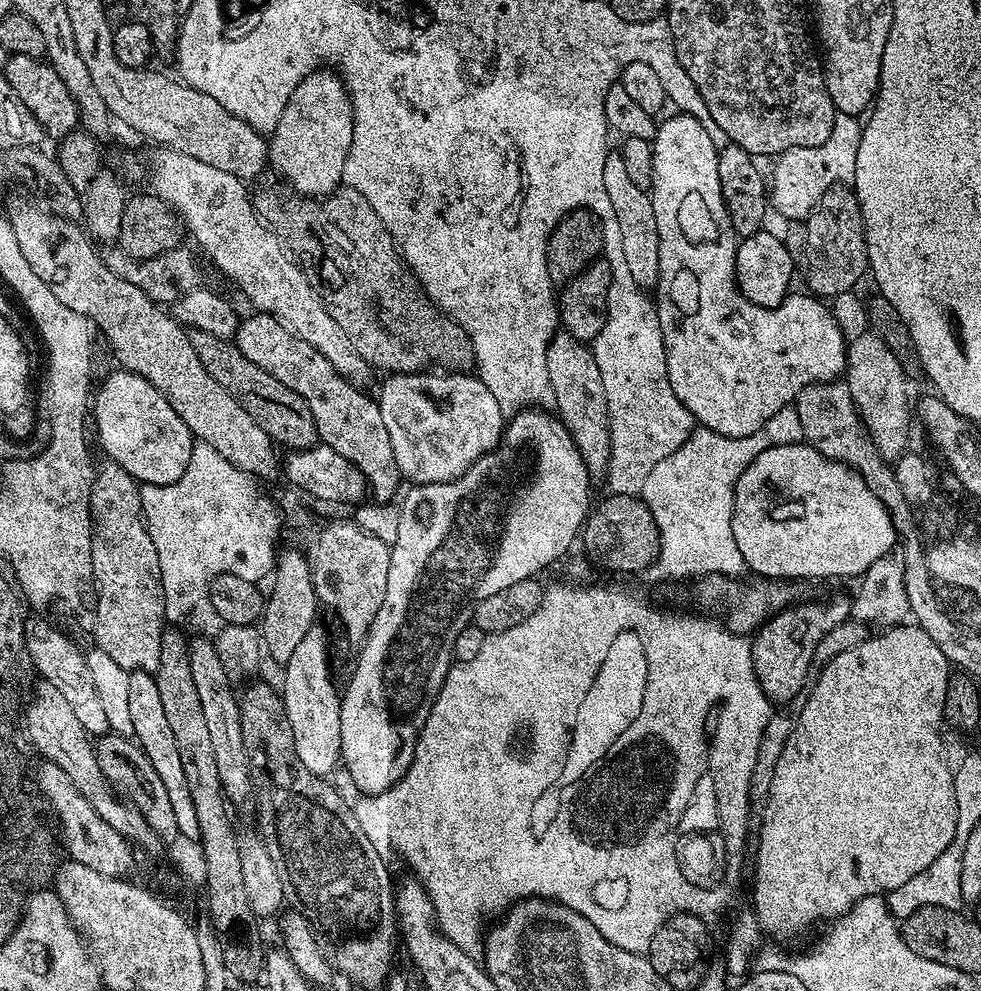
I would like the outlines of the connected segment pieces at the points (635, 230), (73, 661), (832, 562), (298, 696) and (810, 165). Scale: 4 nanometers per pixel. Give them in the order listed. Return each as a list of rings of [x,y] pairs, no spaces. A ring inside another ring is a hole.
[[[616,150],[609,151],[606,167],[602,170],[602,182],[606,185],[610,206],[614,206],[614,218],[618,218],[618,231],[622,233],[622,251],[626,257],[626,266],[630,269],[630,276],[642,289],[655,289],[660,239],[651,195],[631,180],[626,170],[626,162],[622,162],[619,151]]]
[[[27,621],[25,642],[32,660],[33,669],[50,686],[54,686],[67,699],[74,710],[78,722],[86,729],[89,736],[99,738],[109,731],[106,713],[102,701],[98,699],[98,689],[94,687],[94,677],[90,674],[87,655],[55,623],[50,621]]]
[[[803,442],[799,444],[779,444],[770,450],[763,450],[750,469],[750,474],[745,474],[736,484],[736,497],[734,498],[734,510],[732,511],[732,529],[734,530],[734,542],[742,550],[742,558],[747,571],[760,578],[770,580],[783,580],[785,582],[797,582],[796,580],[836,580],[839,576],[853,576],[859,578],[864,575],[878,558],[889,555],[897,547],[898,537],[894,530],[892,514],[882,506],[878,494],[866,486],[864,479],[856,472],[852,471],[847,464],[839,464],[814,450],[808,444]]]
[[[314,626],[302,638],[301,644],[294,649],[294,654],[282,666],[284,672],[284,709],[294,734],[294,750],[302,758],[302,766],[315,776],[331,777],[331,772],[341,763],[342,718],[340,717],[341,693],[336,692],[332,681],[332,668],[328,665],[328,636]]]
[[[837,112],[834,120],[834,130],[826,142],[814,147],[795,147],[788,150],[775,161],[774,172],[770,174],[770,202],[790,222],[802,222],[810,217],[827,190],[835,185],[852,183],[854,170],[857,169],[858,146],[861,145],[862,127],[857,117]]]

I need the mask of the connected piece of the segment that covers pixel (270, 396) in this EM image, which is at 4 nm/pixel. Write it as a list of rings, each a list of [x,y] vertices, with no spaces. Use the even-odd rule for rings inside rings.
[[[191,330],[188,332],[188,337],[190,346],[194,346],[194,354],[198,354],[198,362],[202,362],[202,366],[206,366],[206,374],[210,374],[210,378],[214,378],[214,382],[218,382],[218,386],[222,386],[222,390],[229,392],[242,406],[242,410],[246,410],[246,414],[250,414],[250,418],[254,418],[254,422],[258,422],[258,426],[262,426],[262,430],[266,430],[266,434],[277,445],[285,444],[285,449],[299,450],[311,448],[313,444],[317,443],[314,414],[310,414],[308,403],[302,398],[298,398],[298,394],[294,394],[294,390],[290,390],[290,386],[282,386],[282,382],[278,382],[278,378],[266,374],[266,370],[262,370],[262,366],[254,366],[254,362],[250,362],[246,358],[246,354],[242,354],[242,350],[238,350],[232,340],[223,340],[221,336],[206,334],[206,330]]]

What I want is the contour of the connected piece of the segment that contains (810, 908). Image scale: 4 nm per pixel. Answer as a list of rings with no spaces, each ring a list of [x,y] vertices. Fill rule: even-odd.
[[[905,622],[905,623],[902,623],[902,624],[897,624],[897,625],[896,625],[896,627],[895,627],[895,628],[886,628],[886,629],[883,629],[883,630],[880,630],[880,631],[877,631],[877,633],[878,633],[878,634],[877,634],[877,636],[875,636],[875,634],[874,634],[874,635],[871,635],[871,636],[870,636],[870,637],[869,637],[869,638],[867,638],[867,639],[866,639],[866,640],[864,640],[864,641],[863,641],[863,642],[861,642],[861,644],[860,644],[860,645],[856,645],[856,646],[854,646],[854,648],[853,648],[853,649],[852,649],[852,650],[846,650],[846,652],[845,652],[845,653],[842,653],[842,654],[838,654],[838,656],[837,656],[837,657],[834,657],[834,659],[832,659],[832,660],[831,660],[831,661],[829,661],[829,662],[828,662],[828,663],[827,663],[827,664],[825,664],[825,665],[824,665],[824,667],[823,667],[823,668],[821,668],[821,669],[819,669],[819,672],[818,672],[818,676],[820,676],[820,677],[818,677],[818,678],[817,678],[817,680],[816,680],[816,677],[815,677],[815,680],[814,680],[814,683],[813,683],[813,684],[812,684],[812,693],[811,693],[811,694],[810,694],[810,698],[809,698],[809,701],[808,701],[808,702],[806,702],[806,708],[805,708],[805,710],[804,710],[804,711],[803,711],[803,712],[802,712],[802,714],[801,714],[801,717],[800,717],[800,718],[798,718],[798,722],[797,722],[797,723],[796,723],[796,725],[795,725],[795,726],[794,726],[794,730],[793,730],[793,731],[792,731],[792,733],[791,733],[791,734],[790,734],[790,738],[789,738],[789,739],[788,739],[788,741],[787,741],[787,742],[786,742],[786,746],[785,746],[785,748],[783,748],[783,749],[782,749],[782,758],[778,758],[778,762],[777,762],[777,763],[776,763],[776,765],[775,765],[775,766],[774,766],[774,778],[773,778],[773,779],[772,779],[772,781],[771,781],[771,782],[770,782],[770,794],[769,794],[769,795],[768,795],[768,802],[767,802],[767,804],[765,804],[765,805],[764,805],[764,815],[763,815],[763,817],[762,817],[762,823],[764,823],[764,825],[762,825],[762,826],[761,826],[761,828],[760,828],[760,845],[758,845],[758,846],[757,846],[757,848],[756,848],[756,881],[754,881],[754,882],[753,882],[753,884],[752,884],[752,904],[753,904],[753,905],[752,905],[752,904],[751,904],[751,907],[752,907],[752,908],[753,908],[753,909],[754,909],[754,911],[755,911],[755,913],[756,913],[756,921],[758,921],[758,922],[759,922],[759,924],[760,924],[760,926],[761,926],[761,929],[763,929],[763,931],[764,931],[764,932],[765,932],[765,933],[767,933],[767,935],[768,935],[768,932],[769,932],[769,934],[770,934],[770,935],[772,935],[772,936],[773,936],[773,938],[774,938],[774,939],[776,939],[776,940],[773,940],[773,941],[776,941],[776,942],[784,942],[784,941],[780,941],[780,940],[792,940],[792,939],[794,939],[794,938],[795,938],[795,936],[800,936],[800,935],[802,935],[802,934],[803,934],[803,932],[804,932],[804,931],[806,931],[806,930],[807,930],[807,928],[812,928],[812,927],[814,927],[814,926],[815,926],[815,924],[816,924],[816,923],[818,923],[818,922],[819,922],[819,920],[824,920],[824,921],[823,921],[823,922],[831,922],[831,921],[833,921],[833,920],[836,920],[836,919],[837,919],[837,918],[839,918],[839,917],[840,917],[840,916],[844,916],[844,915],[845,915],[845,914],[846,914],[846,913],[847,913],[847,912],[848,912],[848,911],[850,911],[850,909],[851,909],[851,908],[853,908],[853,906],[855,906],[855,904],[856,904],[856,903],[858,903],[858,902],[859,902],[859,901],[860,901],[860,900],[861,900],[861,899],[862,899],[862,898],[866,898],[866,897],[867,897],[867,896],[879,896],[879,895],[881,895],[881,894],[887,894],[887,893],[889,893],[889,892],[893,892],[893,891],[894,891],[894,890],[898,890],[898,886],[903,886],[903,884],[905,884],[905,883],[906,883],[906,882],[910,882],[910,878],[914,878],[914,874],[922,874],[922,870],[926,870],[926,866],[930,866],[930,862],[934,862],[934,858],[938,858],[938,854],[942,854],[942,850],[946,850],[946,846],[950,846],[950,842],[954,842],[954,834],[955,834],[955,833],[956,833],[956,823],[957,823],[957,822],[958,822],[958,802],[957,802],[957,801],[956,801],[956,799],[955,799],[955,798],[954,798],[954,782],[953,782],[953,781],[952,781],[952,778],[953,778],[953,775],[954,775],[954,768],[953,768],[953,765],[952,765],[952,764],[951,764],[951,763],[950,763],[950,764],[949,764],[949,765],[948,765],[948,756],[947,756],[947,754],[946,754],[946,753],[944,753],[944,740],[943,740],[943,738],[942,738],[942,737],[940,737],[940,728],[941,728],[941,729],[942,729],[942,720],[941,720],[941,717],[940,717],[940,716],[939,716],[939,715],[938,715],[938,708],[937,708],[937,705],[940,705],[940,706],[943,706],[943,705],[944,705],[944,703],[945,703],[945,702],[946,702],[946,686],[947,686],[947,685],[948,685],[948,678],[949,678],[949,675],[950,675],[950,665],[949,665],[949,662],[948,662],[948,659],[947,659],[947,658],[946,658],[946,654],[942,654],[942,650],[938,650],[938,646],[934,646],[934,641],[933,641],[933,640],[931,640],[931,638],[930,638],[930,637],[929,637],[929,636],[928,636],[928,635],[927,635],[927,634],[926,634],[926,630],[922,630],[922,629],[921,629],[921,628],[920,628],[920,627],[918,627],[918,626],[917,626],[917,625],[916,625],[916,623],[914,623],[914,622]],[[916,696],[936,696],[936,704],[937,704],[937,705],[936,705],[936,708],[935,708],[935,706],[934,706],[934,705],[932,705],[932,704],[916,704]]]

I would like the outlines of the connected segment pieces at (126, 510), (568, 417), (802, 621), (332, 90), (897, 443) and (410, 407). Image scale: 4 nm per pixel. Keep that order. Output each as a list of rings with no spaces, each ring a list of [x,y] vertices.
[[[105,459],[104,465],[95,469],[90,486],[90,514],[92,515],[93,578],[96,584],[99,619],[94,623],[95,647],[101,648],[118,666],[127,672],[155,673],[158,658],[162,654],[164,619],[164,591],[158,566],[158,553],[150,542],[148,527],[140,501],[140,484],[122,466]]]
[[[557,331],[547,346],[546,368],[558,418],[566,426],[576,449],[586,462],[589,475],[601,477],[608,469],[611,456],[610,416],[593,351],[568,332]]]
[[[847,595],[830,597],[824,608],[820,604],[799,604],[786,608],[761,624],[752,640],[750,655],[756,677],[767,700],[776,706],[790,703],[804,684],[809,683],[808,671],[813,671],[814,652],[818,644],[830,630],[848,622],[852,614],[852,601]]]
[[[332,70],[310,73],[290,94],[276,128],[268,140],[268,162],[293,193],[323,198],[335,192],[344,179],[346,154],[354,138],[352,100],[343,80]]]
[[[874,332],[856,337],[848,344],[844,380],[854,398],[860,418],[868,429],[881,456],[896,460],[909,447],[910,426],[914,424],[912,402],[908,398],[910,382],[895,354],[886,347],[885,341]]]
[[[429,370],[426,372],[397,372],[389,375],[380,388],[378,403],[382,410],[382,422],[390,434],[390,450],[398,461],[401,477],[409,485],[451,484],[463,472],[470,470],[478,458],[492,452],[500,445],[506,427],[506,413],[498,406],[494,394],[475,374]]]

